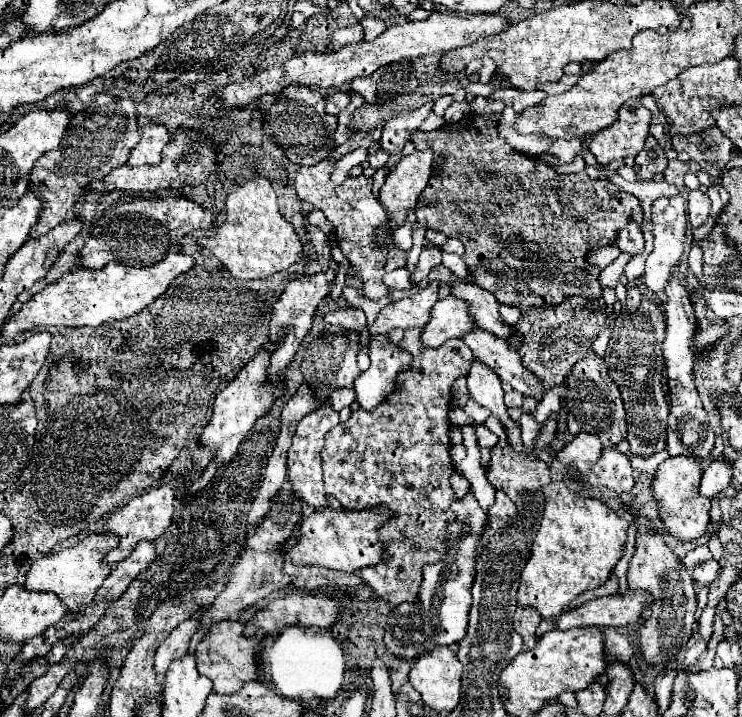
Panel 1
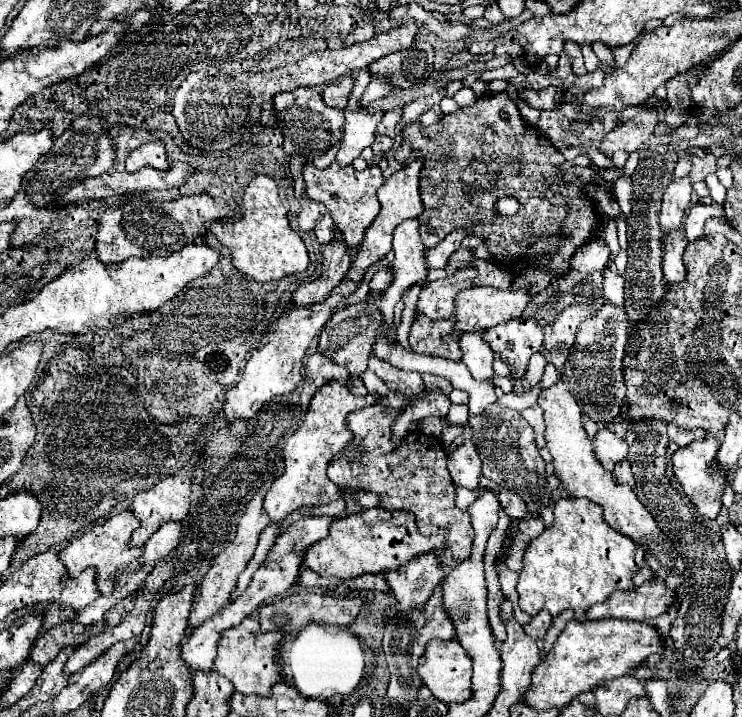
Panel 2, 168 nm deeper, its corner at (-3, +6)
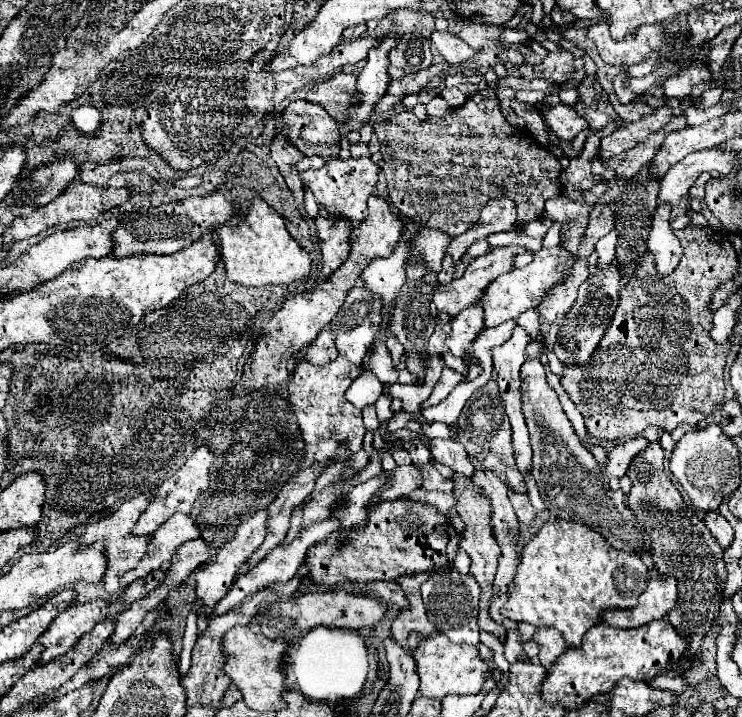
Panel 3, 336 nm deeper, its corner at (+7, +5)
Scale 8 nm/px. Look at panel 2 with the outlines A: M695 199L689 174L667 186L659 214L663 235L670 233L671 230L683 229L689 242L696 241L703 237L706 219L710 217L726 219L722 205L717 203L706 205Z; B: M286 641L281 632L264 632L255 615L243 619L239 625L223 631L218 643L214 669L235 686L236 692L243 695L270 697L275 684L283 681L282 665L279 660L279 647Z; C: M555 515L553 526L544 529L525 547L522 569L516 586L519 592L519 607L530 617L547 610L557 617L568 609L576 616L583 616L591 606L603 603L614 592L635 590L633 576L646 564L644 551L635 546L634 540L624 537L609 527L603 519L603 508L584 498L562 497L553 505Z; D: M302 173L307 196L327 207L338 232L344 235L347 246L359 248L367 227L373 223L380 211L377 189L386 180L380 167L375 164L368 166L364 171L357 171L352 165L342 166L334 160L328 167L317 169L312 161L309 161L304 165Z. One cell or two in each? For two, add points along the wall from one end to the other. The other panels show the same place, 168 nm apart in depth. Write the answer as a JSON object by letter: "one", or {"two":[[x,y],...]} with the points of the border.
{"A":{"two":[[695,200],[685,212],[683,228]]},"B":"one","C":"one","D":"one"}

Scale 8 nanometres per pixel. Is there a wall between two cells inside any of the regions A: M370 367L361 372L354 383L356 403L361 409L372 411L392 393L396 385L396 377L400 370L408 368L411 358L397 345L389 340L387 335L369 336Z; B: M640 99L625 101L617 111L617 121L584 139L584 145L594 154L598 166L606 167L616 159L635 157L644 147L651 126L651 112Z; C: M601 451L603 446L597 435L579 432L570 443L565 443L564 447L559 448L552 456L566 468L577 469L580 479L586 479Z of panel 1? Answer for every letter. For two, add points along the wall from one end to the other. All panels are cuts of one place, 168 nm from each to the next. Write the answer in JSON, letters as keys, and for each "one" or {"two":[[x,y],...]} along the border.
{"A":"one","B":"one","C":"one"}

